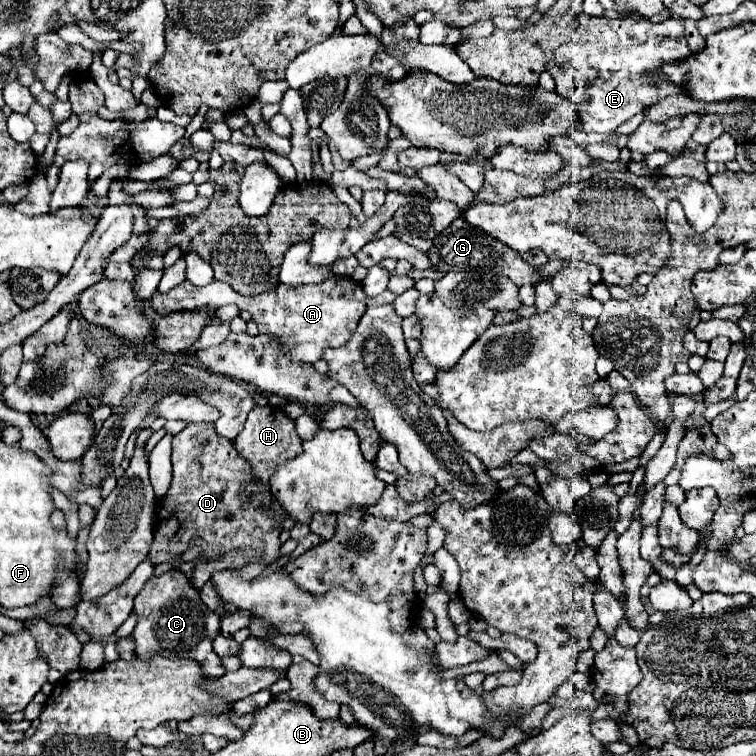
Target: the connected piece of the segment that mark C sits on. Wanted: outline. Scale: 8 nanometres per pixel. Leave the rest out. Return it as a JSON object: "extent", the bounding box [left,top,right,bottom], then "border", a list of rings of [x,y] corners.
{"extent":[135,569,227,677],"border":[[[173,569],[165,575],[151,577],[135,595],[135,613],[135,653],[141,659],[149,659],[153,653],[159,653],[163,657],[189,657],[201,663],[203,675],[221,677],[227,673],[221,665],[219,655],[211,647],[213,639],[219,635],[219,615],[207,609],[207,605],[199,597],[199,591],[193,589],[193,585],[181,571]]]}

